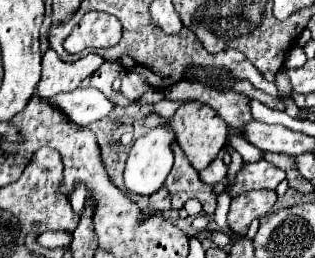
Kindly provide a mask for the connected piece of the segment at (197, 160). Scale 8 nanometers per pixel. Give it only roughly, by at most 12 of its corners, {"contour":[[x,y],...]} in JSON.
{"contour":[[189,101],[169,119],[179,147],[203,171],[227,143],[215,109]]}

